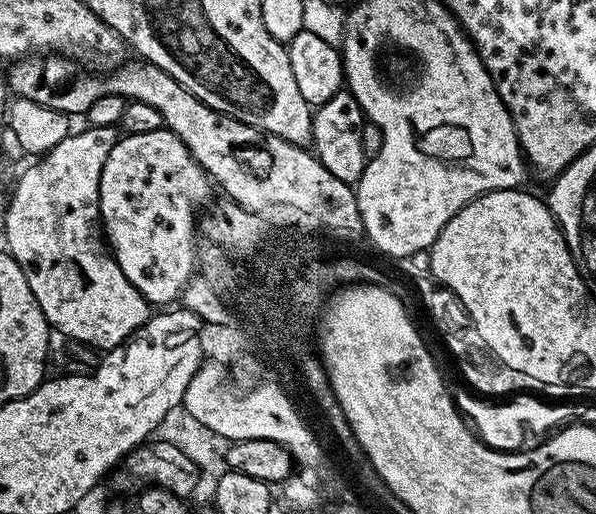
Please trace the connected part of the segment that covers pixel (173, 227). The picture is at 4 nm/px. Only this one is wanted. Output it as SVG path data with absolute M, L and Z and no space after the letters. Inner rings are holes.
M168 128L143 133L128 133L115 140L108 159L104 159L98 188L98 216L108 248L114 254L120 271L140 291L151 306L166 307L181 298L190 277L196 272L196 234L194 216L201 205L210 201L212 182L186 144Z

